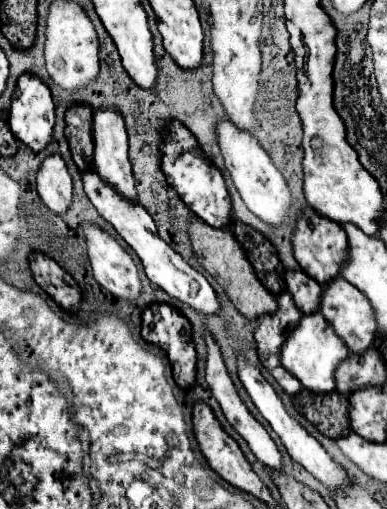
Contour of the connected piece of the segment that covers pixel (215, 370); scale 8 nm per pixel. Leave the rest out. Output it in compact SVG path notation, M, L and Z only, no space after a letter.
M209 334L205 338L207 338L207 346L209 346L209 354L207 354L207 384L209 384L215 400L219 402L219 406L221 406L227 422L243 436L243 440L249 444L251 452L257 456L257 460L263 466L267 466L271 470L277 470L277 472L283 470L283 460L281 460L281 454L279 454L275 442L271 440L271 436L267 434L267 430L253 418L253 414L247 410L247 406L241 402L241 398L239 398L239 394L237 394L237 390L235 390L235 386L233 386L233 382L231 382L227 370L225 370L225 364L223 364L221 352L219 352L219 346L213 342L213 338Z

